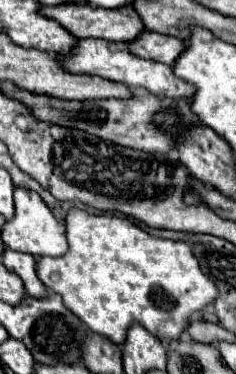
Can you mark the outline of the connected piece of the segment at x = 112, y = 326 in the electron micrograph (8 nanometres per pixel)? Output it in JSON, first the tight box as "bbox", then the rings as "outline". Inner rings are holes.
{"bbox":[37,208,217,344],"outline":[[[71,208],[67,212],[65,226],[69,250],[59,258],[37,258],[37,276],[47,288],[57,292],[65,308],[81,318],[93,332],[105,334],[117,344],[123,344],[131,324],[145,326],[157,338],[179,338],[185,326],[217,298],[217,286],[201,272],[191,246],[185,242],[151,236],[125,216],[89,214],[81,208]]]}

